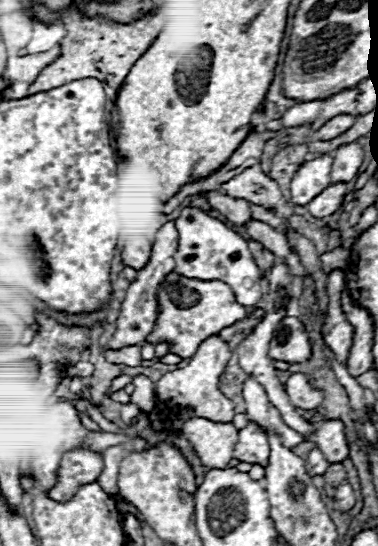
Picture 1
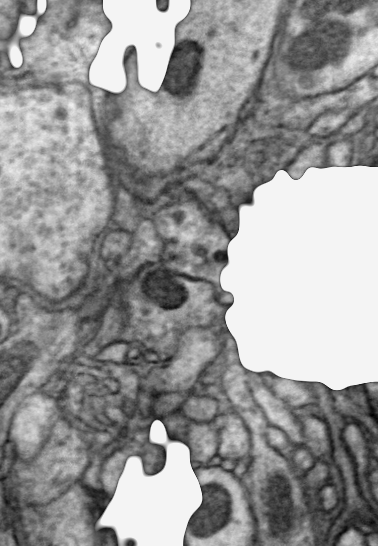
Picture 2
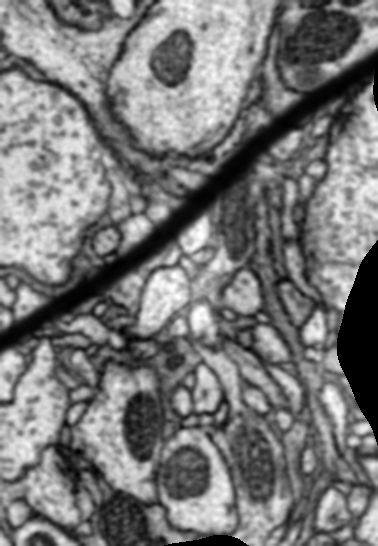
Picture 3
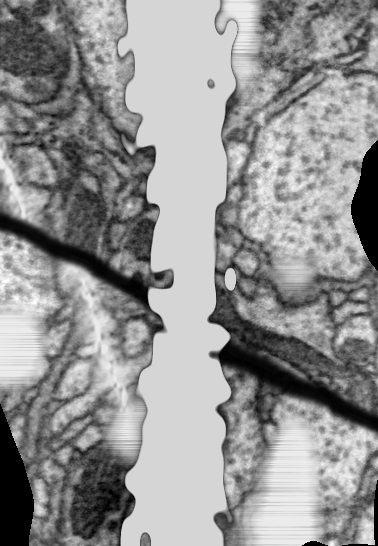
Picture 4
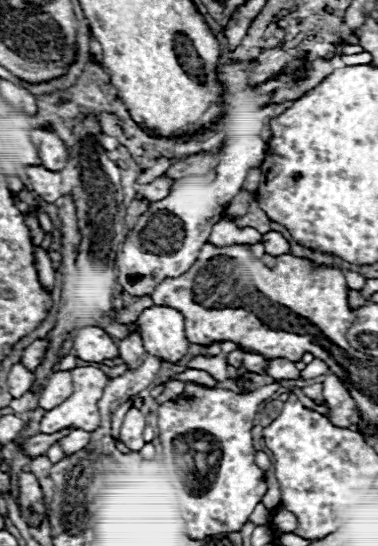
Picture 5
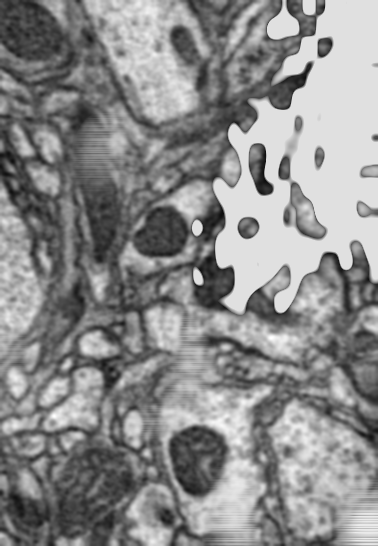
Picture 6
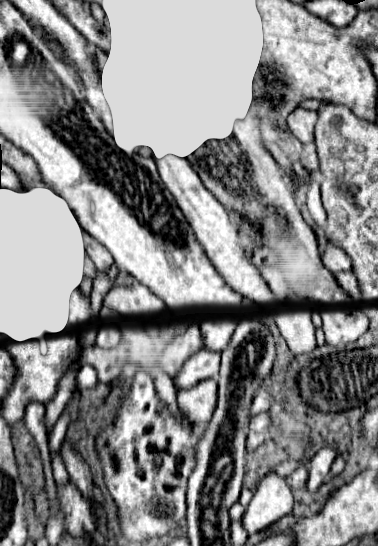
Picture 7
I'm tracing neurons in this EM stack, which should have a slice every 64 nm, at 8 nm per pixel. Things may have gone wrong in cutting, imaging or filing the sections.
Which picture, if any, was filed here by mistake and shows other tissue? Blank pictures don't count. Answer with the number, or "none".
7

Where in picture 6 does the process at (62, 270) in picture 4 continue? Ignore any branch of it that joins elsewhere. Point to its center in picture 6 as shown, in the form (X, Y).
(45, 259)

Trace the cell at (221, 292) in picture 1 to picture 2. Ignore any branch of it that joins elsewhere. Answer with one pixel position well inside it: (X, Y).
(153, 322)

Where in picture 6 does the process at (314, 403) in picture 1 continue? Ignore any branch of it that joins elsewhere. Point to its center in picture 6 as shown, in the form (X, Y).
(57, 388)

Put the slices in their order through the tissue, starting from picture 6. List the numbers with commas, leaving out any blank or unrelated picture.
6, 5, 4, 3, 2, 1

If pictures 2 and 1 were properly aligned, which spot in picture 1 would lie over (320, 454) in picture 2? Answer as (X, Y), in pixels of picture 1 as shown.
(336, 454)

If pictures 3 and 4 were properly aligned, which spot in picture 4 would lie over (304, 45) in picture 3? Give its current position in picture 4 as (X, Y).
(45, 58)

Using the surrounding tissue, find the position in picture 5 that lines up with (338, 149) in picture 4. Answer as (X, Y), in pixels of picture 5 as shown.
(349, 146)

